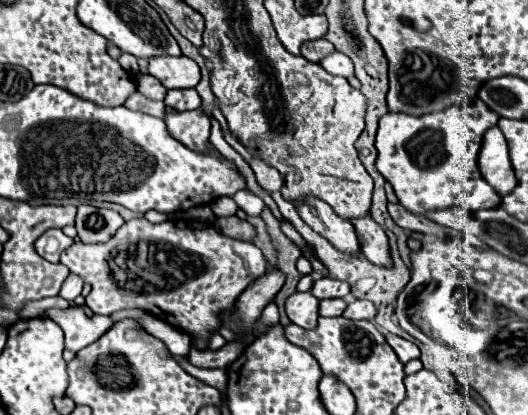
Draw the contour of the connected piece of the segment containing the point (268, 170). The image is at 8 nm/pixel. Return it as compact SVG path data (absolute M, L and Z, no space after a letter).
M252 159L250 167L254 169L254 173L256 173L256 181L260 183L260 187L264 187L268 193L281 189L282 177L274 167L262 163L260 159Z

